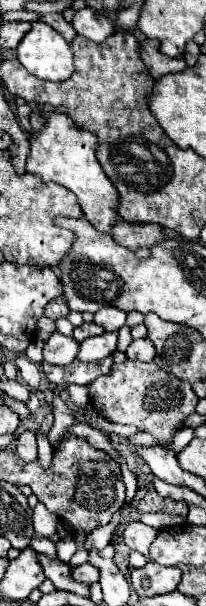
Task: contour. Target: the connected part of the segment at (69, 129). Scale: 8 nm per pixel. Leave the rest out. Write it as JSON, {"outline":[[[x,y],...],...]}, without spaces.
{"outline":[[[60,111],[54,113],[44,113],[44,127],[36,133],[30,135],[30,153],[26,159],[26,173],[32,173],[40,177],[44,183],[58,183],[70,189],[78,197],[78,205],[84,213],[84,219],[90,221],[98,231],[108,233],[114,237],[124,247],[130,247],[136,251],[140,259],[146,259],[150,255],[150,247],[164,241],[164,233],[158,225],[138,225],[124,221],[116,213],[116,203],[118,195],[116,189],[112,187],[110,179],[104,175],[98,159],[96,159],[96,135],[90,131],[76,129],[74,121]]]}

